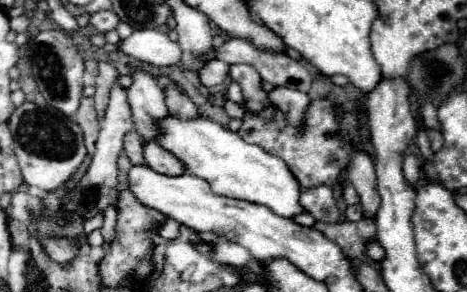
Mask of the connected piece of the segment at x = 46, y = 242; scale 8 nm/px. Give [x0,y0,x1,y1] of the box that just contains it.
[42,239,78,263]

